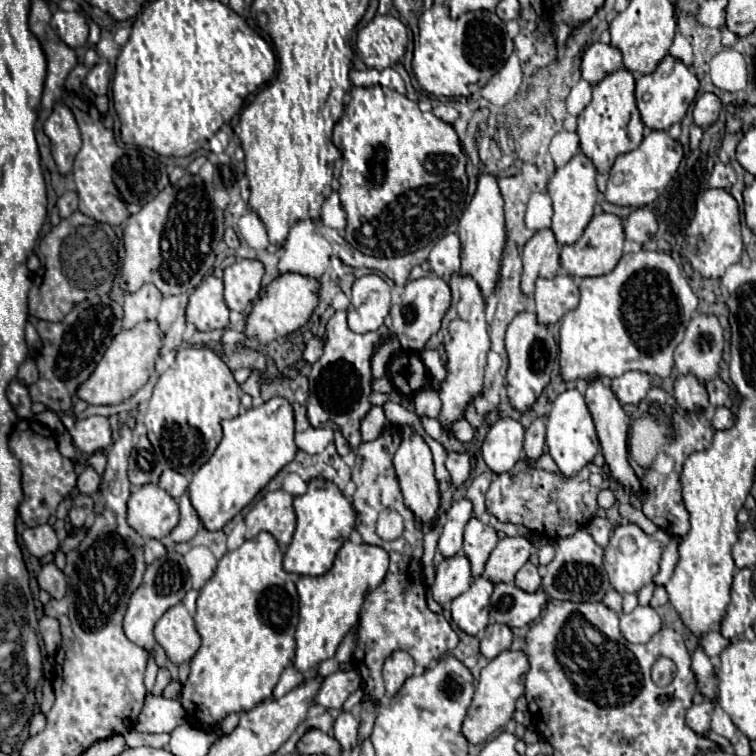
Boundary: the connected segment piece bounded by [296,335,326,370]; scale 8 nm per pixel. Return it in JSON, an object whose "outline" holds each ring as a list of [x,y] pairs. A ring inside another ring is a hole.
{"outline":[[[312,337],[308,343],[306,343],[306,351],[302,355],[302,361],[296,364],[298,370],[302,369],[306,363],[312,365],[314,361],[318,361],[322,357],[322,351],[324,351],[324,343],[326,343],[326,337]]]}

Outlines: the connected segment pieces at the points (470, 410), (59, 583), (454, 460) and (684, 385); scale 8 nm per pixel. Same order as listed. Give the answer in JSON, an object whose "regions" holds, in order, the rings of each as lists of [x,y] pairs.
{"regions":[[[[470,401],[468,405],[466,405],[466,409],[464,409],[464,415],[466,415],[466,421],[470,423],[470,425],[474,425],[474,427],[480,427],[482,423],[484,423],[484,417],[476,411],[476,407],[474,407],[474,401]]],[[[48,563],[42,567],[38,575],[38,583],[42,589],[46,589],[54,599],[62,599],[66,593],[66,577],[62,571],[56,569],[54,563]]],[[[448,453],[446,469],[450,473],[452,489],[458,489],[470,475],[470,457],[468,455],[458,455],[458,453]]],[[[680,375],[674,381],[674,397],[686,411],[700,413],[708,407],[706,387],[694,375]]]]}

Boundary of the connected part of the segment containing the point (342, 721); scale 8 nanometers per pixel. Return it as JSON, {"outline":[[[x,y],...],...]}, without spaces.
{"outline":[[[340,711],[338,719],[334,721],[334,737],[344,751],[352,751],[358,745],[358,727],[360,721],[354,717],[354,713]]]}

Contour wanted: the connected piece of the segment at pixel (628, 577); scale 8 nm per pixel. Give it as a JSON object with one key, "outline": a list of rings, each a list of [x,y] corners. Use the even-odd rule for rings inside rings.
{"outline":[[[618,525],[610,537],[610,543],[604,549],[604,567],[610,575],[610,583],[618,593],[636,593],[640,587],[648,585],[652,577],[660,571],[660,559],[664,549],[668,547],[672,535],[658,529],[656,533],[648,535],[638,525]]]}

